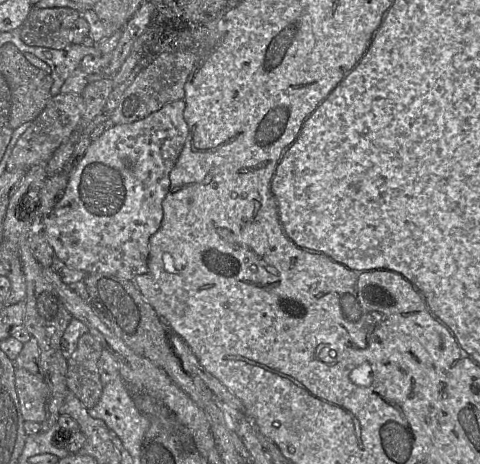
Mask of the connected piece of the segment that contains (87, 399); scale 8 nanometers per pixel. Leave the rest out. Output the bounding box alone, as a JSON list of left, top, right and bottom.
[67,332,103,410]

